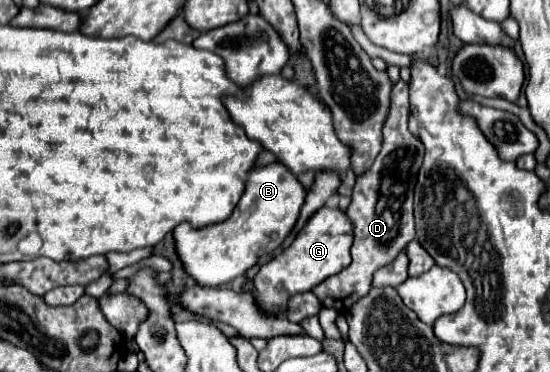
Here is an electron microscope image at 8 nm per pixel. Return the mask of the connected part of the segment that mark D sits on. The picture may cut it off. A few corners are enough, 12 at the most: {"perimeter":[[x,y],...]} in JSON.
{"perimeter":[[409,83],[391,93],[383,149],[357,179],[351,265],[311,291],[349,311],[413,239],[425,147]]}

